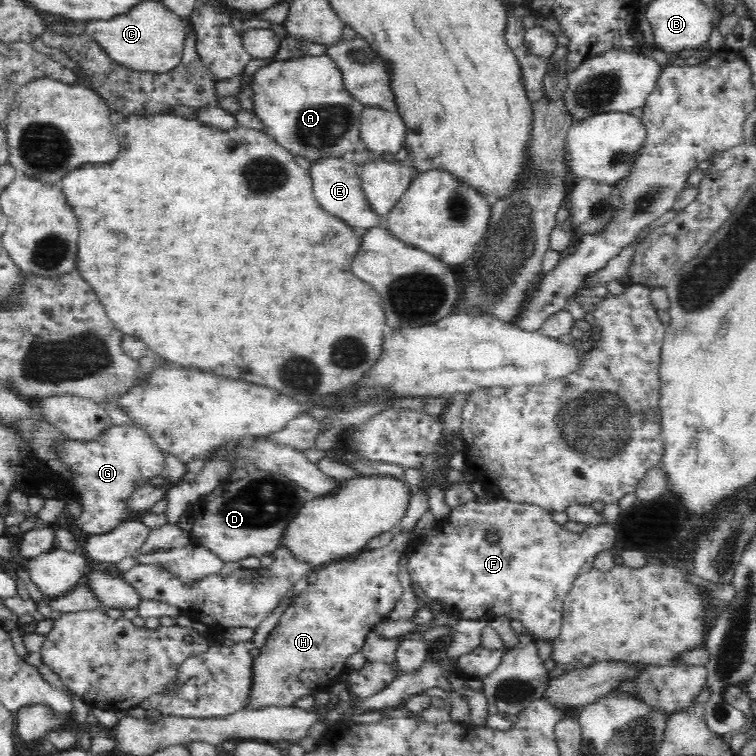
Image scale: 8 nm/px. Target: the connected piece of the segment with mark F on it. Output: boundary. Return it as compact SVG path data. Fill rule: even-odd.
M497 497L485 503L474 500L458 505L446 518L436 521L430 532L424 532L424 536L415 536L410 542L412 556L407 560L407 570L411 584L422 590L427 598L438 601L460 620L474 620L481 624L483 618L490 620L503 615L522 621L522 626L542 640L552 640L559 635L562 601L572 581L580 573L590 570L596 553L612 549L616 540L613 523L589 527L580 533L570 532L553 520L546 508ZM488 529L498 533L498 542L490 544L486 540L483 534Z

